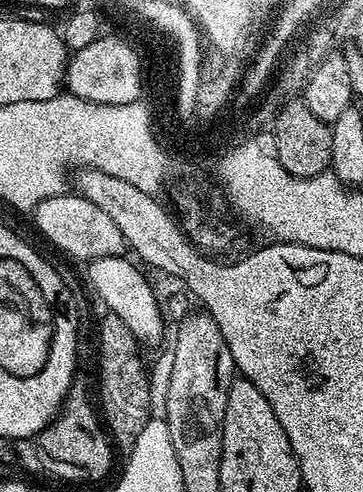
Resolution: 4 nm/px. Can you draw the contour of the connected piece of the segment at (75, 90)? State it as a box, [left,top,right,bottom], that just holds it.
[66,34,142,104]

